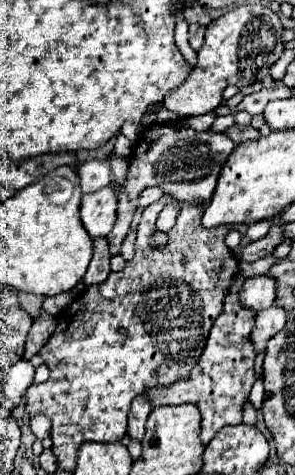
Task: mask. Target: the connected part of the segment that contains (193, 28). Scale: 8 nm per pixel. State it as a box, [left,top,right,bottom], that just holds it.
[189,25,205,51]

